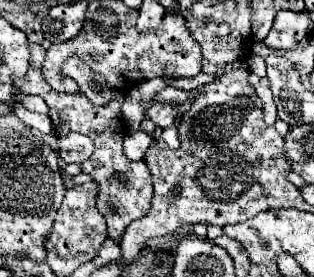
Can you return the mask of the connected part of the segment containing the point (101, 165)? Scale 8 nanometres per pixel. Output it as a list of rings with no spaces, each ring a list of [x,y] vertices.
[[[30,44],[30,48],[32,48],[32,60],[30,60],[28,76],[24,80],[18,80],[16,84],[20,84],[22,94],[36,94],[46,100],[46,104],[50,106],[50,118],[54,122],[56,138],[62,138],[68,132],[80,132],[94,140],[94,146],[96,146],[94,154],[92,154],[92,158],[82,162],[82,172],[90,174],[100,184],[96,208],[106,218],[108,236],[114,242],[120,242],[128,224],[144,218],[150,212],[150,200],[152,200],[152,192],[154,192],[152,174],[148,172],[148,166],[144,164],[144,160],[132,162],[126,158],[126,154],[122,150],[122,142],[126,136],[126,122],[122,118],[120,106],[124,102],[124,96],[116,94],[114,100],[110,100],[106,106],[96,106],[80,92],[76,92],[76,94],[56,92],[54,88],[50,88],[50,84],[42,76],[42,62],[46,58],[46,50],[40,44]]]

